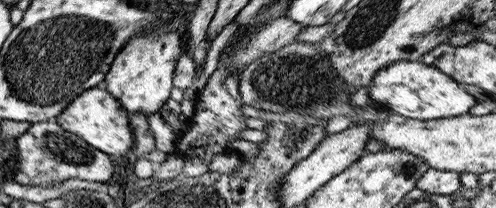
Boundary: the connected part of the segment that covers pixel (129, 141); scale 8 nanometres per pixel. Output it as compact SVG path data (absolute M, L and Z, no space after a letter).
M92 87L80 93L75 100L57 117L57 123L72 134L84 139L94 148L119 157L132 152L134 134L129 122L130 114L106 89Z

